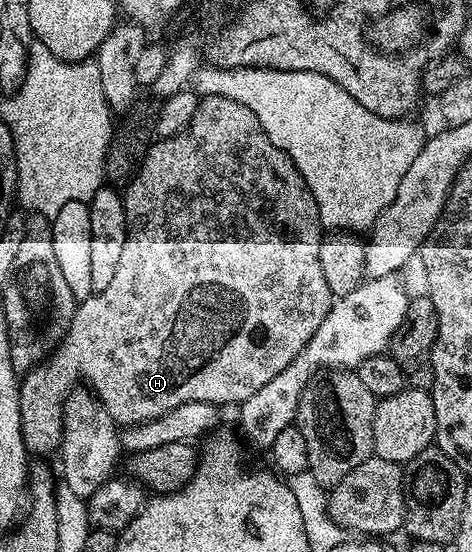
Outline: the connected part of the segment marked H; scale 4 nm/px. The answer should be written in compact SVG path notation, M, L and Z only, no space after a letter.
M206 96L199 101L193 120L184 132L177 136L157 139L144 155L136 175L128 181L122 192L128 233L122 246L122 255L114 278L106 290L87 296L76 305L76 313L70 322L70 330L64 335L64 341L56 347L47 361L37 364L29 372L23 373L20 380L20 417L22 418L22 438L24 447L33 457L44 456L47 452L55 453L60 446L62 421L64 419L64 402L77 387L80 376L87 387L100 399L102 406L112 415L120 426L144 424L148 420L157 420L170 410L174 410L190 401L206 402L224 406L227 400L243 402L250 394L262 390L274 374L282 374L294 358L314 338L314 330L322 326L322 318L332 308L333 295L322 274L319 261L319 244L322 237L320 207L310 194L302 174L294 162L262 130L258 118L250 114L242 102L234 102L221 96Z

